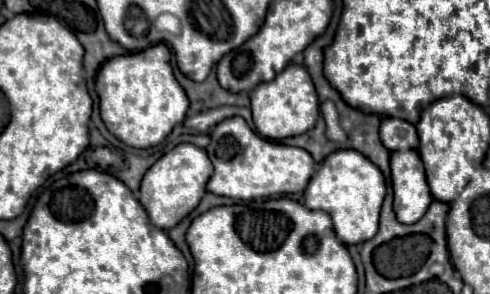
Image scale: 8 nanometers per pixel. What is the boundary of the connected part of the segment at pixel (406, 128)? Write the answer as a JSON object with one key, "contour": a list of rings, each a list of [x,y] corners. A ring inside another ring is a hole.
{"contour":[[[382,118],[380,138],[388,150],[406,150],[418,148],[416,126],[402,118]]]}

